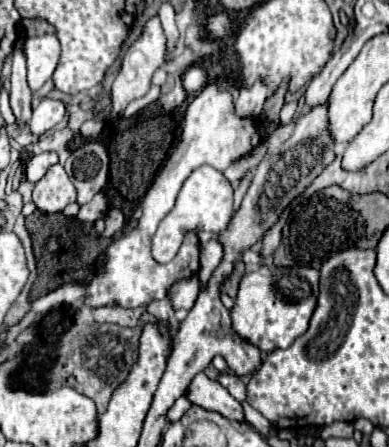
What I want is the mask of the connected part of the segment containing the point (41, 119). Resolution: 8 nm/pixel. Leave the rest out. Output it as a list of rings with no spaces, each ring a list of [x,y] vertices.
[[[42,98],[40,104],[34,108],[32,120],[30,120],[30,130],[34,136],[44,134],[46,130],[54,128],[56,124],[62,122],[66,114],[64,102],[62,100],[54,100],[54,98]]]

